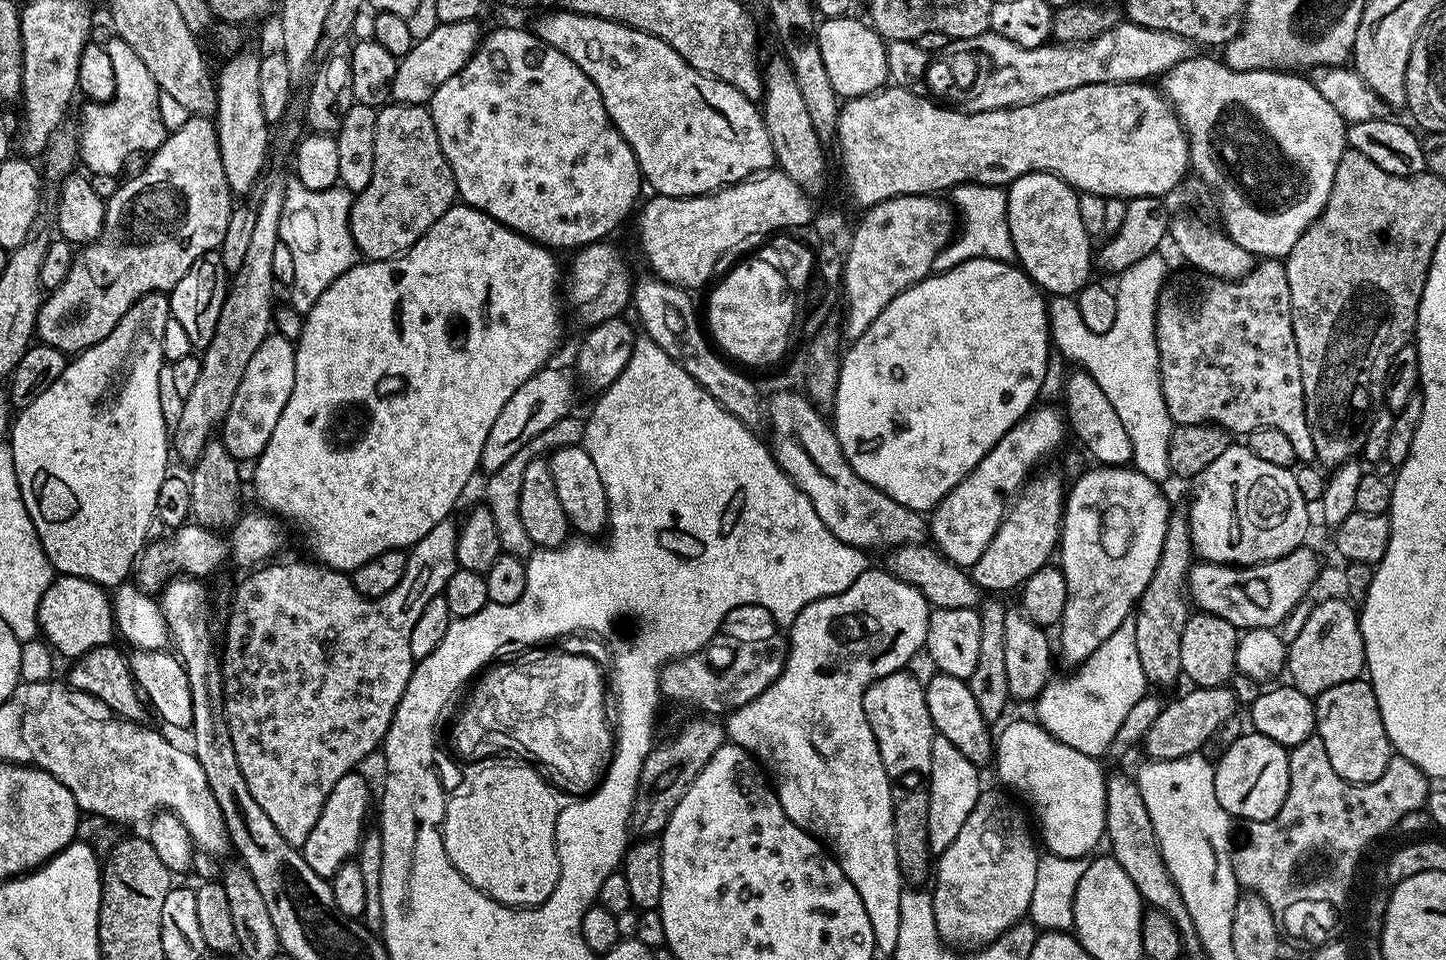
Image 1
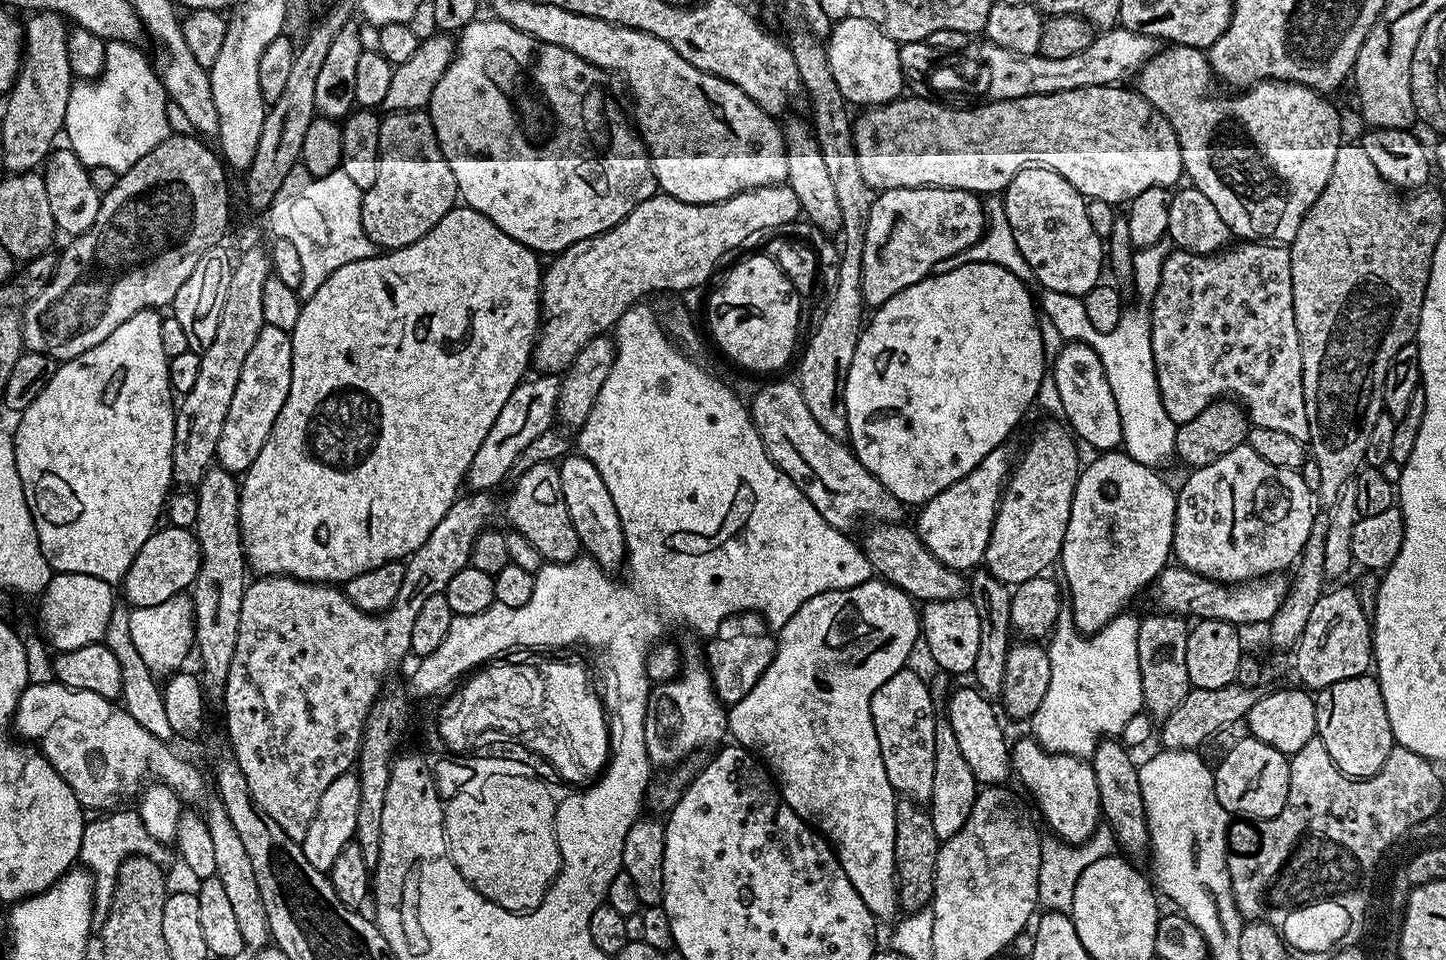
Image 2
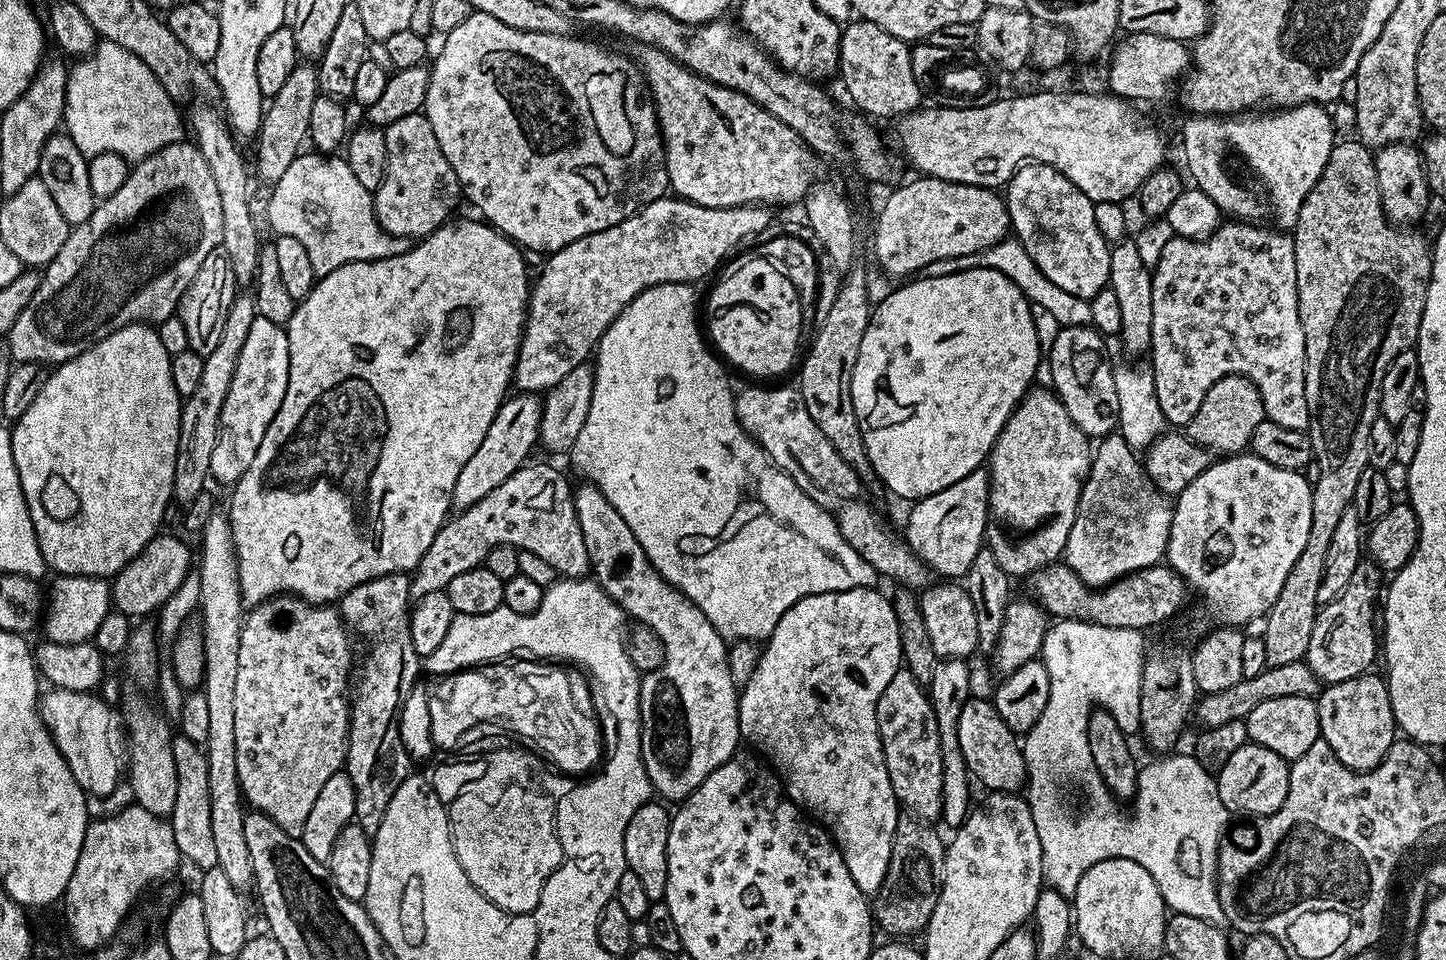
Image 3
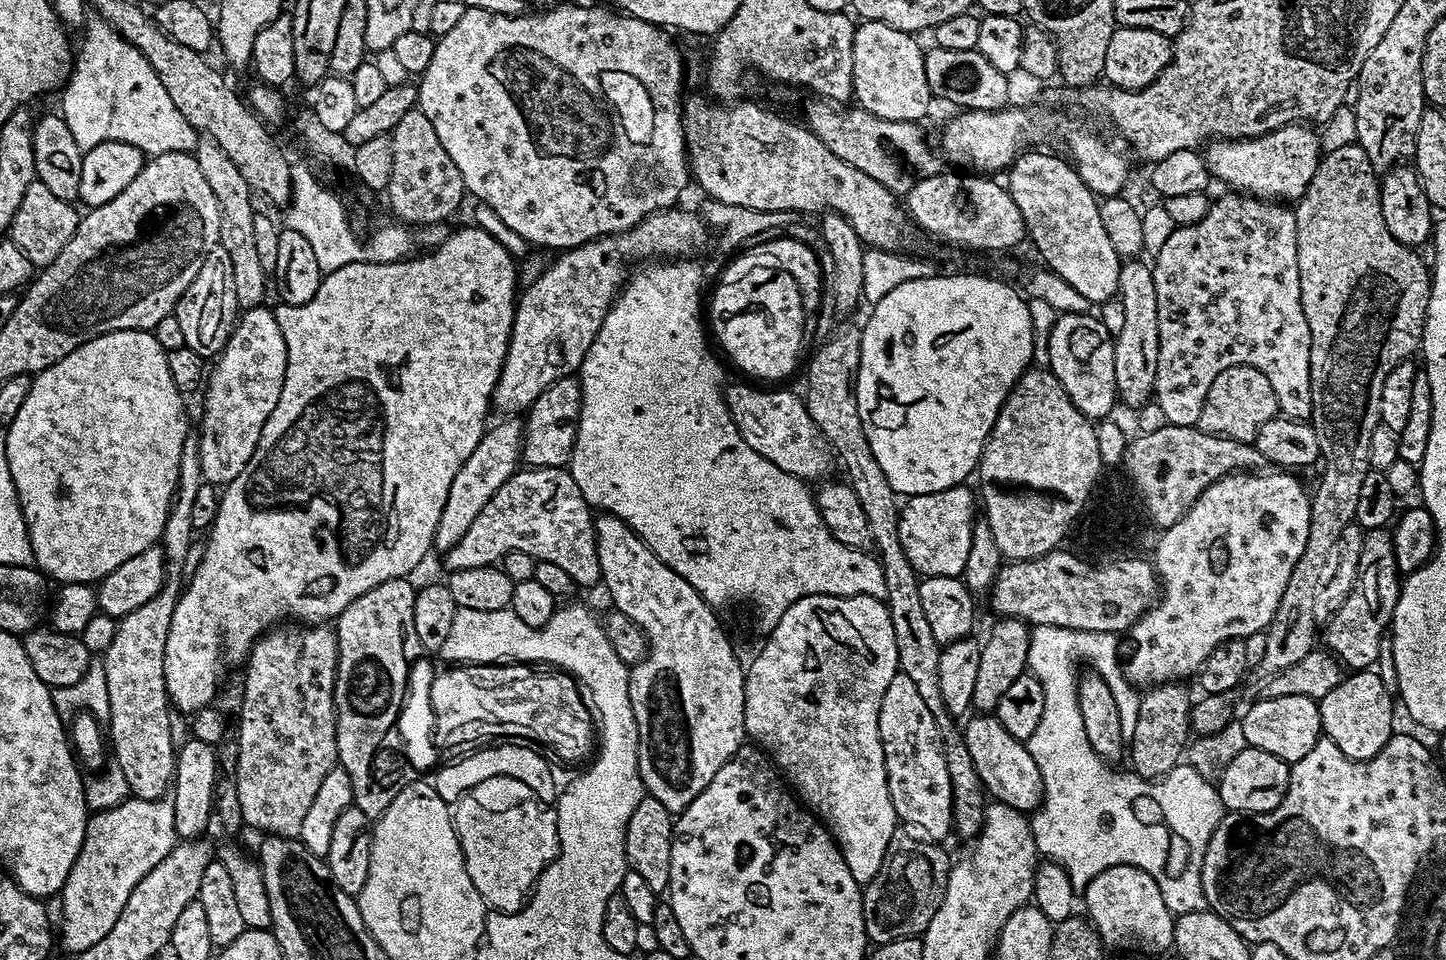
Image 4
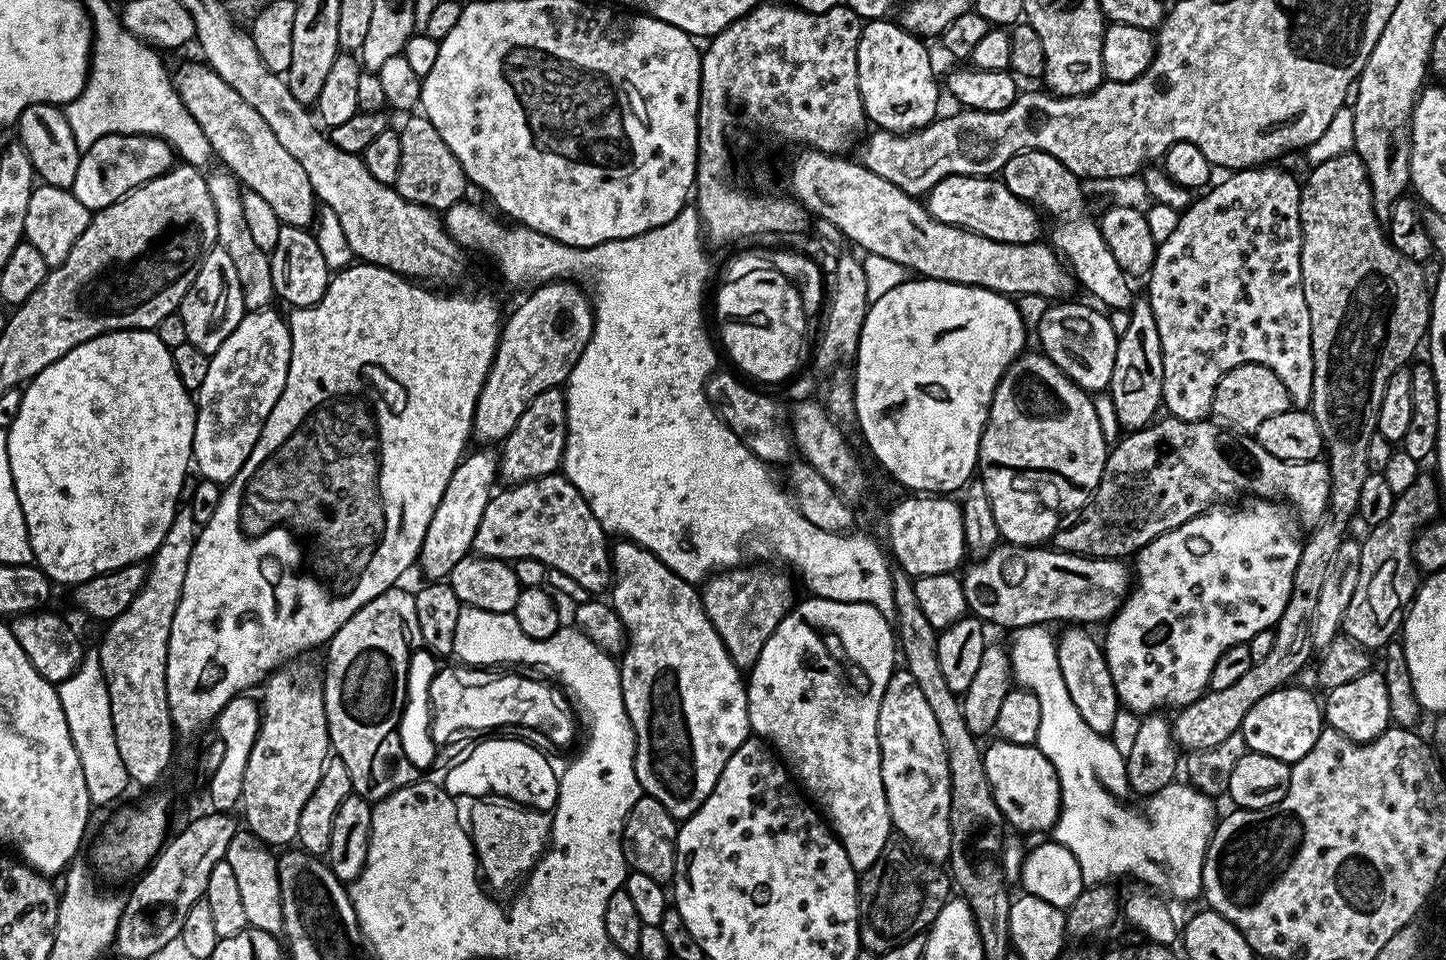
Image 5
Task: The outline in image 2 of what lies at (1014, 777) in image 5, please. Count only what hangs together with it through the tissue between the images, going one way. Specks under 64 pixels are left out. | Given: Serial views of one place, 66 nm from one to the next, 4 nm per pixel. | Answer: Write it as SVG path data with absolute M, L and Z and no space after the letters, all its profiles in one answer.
M972 686L960 689L957 687L946 702L946 719L954 730L967 765L973 770L977 785L980 786L1003 785L1007 781L1004 779L1013 771L1010 740L1004 737L1004 728L1000 725L1001 717L998 712L996 717L992 704L989 697Z

